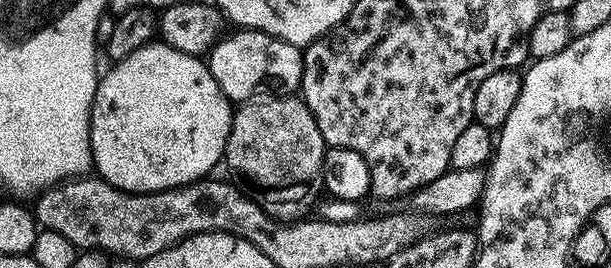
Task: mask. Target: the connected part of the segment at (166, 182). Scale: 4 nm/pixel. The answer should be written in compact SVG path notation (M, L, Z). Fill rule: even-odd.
M151 41L145 47L136 49L128 57L117 60L110 72L103 74L98 80L98 88L94 94L94 104L90 110L90 148L94 158L93 170L97 178L103 179L118 191L131 191L134 195L150 195L153 191L173 191L196 183L211 174L209 172L217 163L223 162L226 153L226 142L230 132L230 122L234 119L231 100L216 85L216 77L212 77L209 66L199 56L180 53L180 49L172 49L167 43Z

